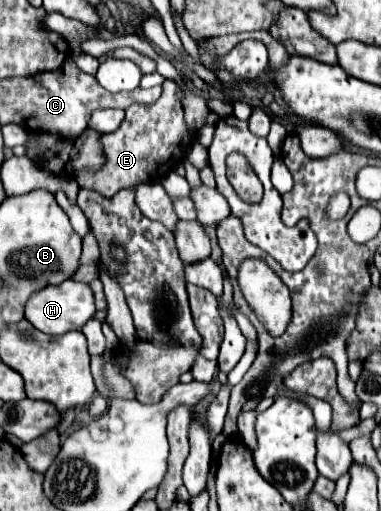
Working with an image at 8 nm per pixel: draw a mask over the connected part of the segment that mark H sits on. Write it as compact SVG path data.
M67 279L61 285L47 285L45 289L33 293L25 305L25 319L39 331L47 335L63 335L73 329L81 329L95 313L93 291L89 285Z

